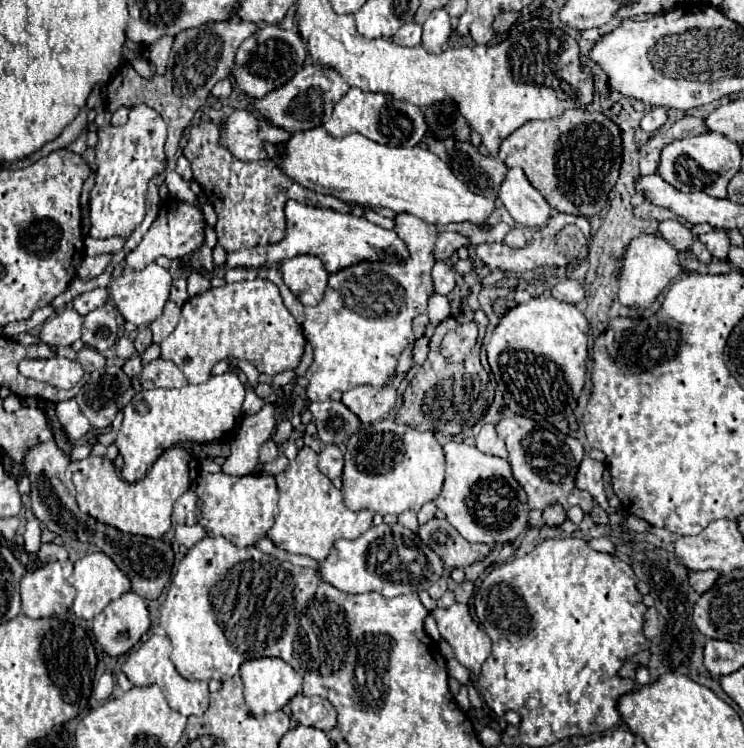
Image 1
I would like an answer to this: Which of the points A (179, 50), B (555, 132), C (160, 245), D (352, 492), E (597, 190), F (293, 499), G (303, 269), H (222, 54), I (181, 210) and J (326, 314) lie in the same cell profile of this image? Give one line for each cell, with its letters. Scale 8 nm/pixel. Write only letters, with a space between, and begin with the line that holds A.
A H
B E
C I
D
F
G
J

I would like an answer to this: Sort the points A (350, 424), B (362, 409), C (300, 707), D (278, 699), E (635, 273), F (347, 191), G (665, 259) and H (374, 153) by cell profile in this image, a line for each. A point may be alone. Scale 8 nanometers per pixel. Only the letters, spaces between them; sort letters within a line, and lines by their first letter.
A
B
C
D
E G
F H

